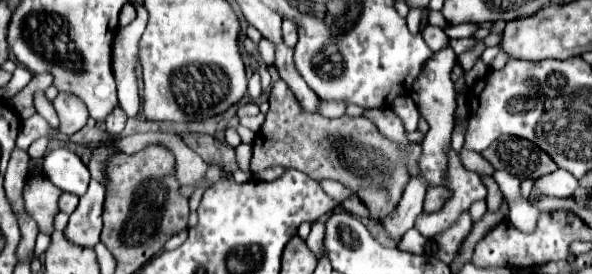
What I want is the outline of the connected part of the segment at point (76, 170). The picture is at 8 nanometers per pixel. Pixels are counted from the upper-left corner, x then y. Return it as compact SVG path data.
M56 148L44 156L44 174L62 192L82 196L90 182L90 172L84 162L68 148Z

